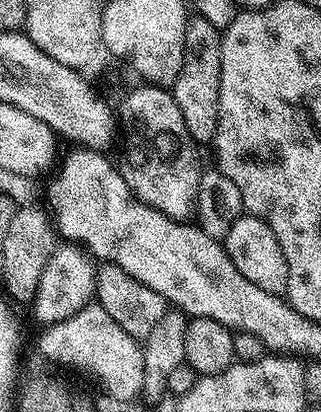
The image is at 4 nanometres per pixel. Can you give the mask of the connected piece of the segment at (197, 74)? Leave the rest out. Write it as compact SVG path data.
M193 16L185 27L185 62L182 63L181 74L170 88L174 100L178 103L178 111L182 111L182 123L186 123L186 131L190 131L197 146L215 142L218 131L218 103L222 87L222 51L220 50L221 30L207 21L206 18Z

